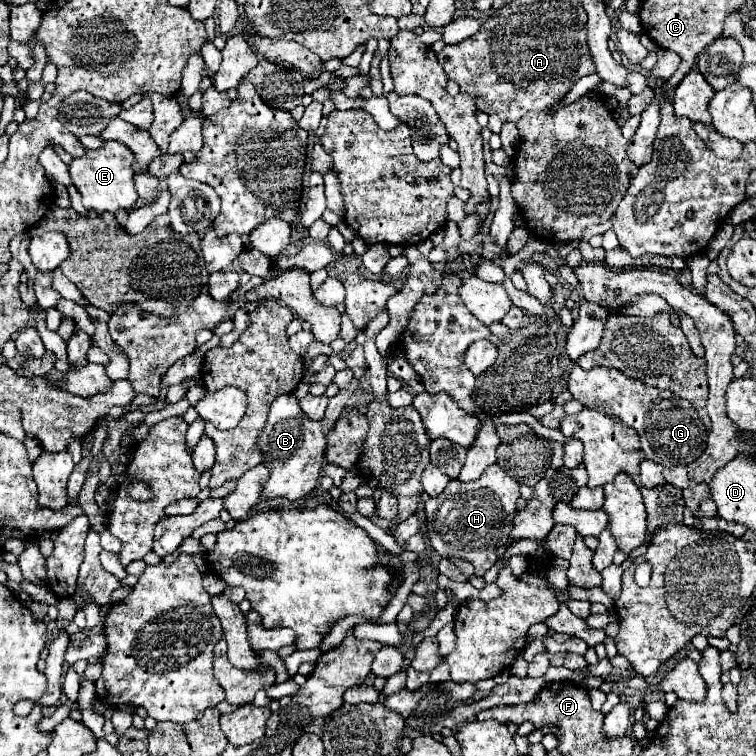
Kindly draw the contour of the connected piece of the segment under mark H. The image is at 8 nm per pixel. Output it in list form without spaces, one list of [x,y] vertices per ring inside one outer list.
[[[499,464],[489,466],[479,480],[475,482],[459,482],[451,480],[447,484],[447,490],[443,494],[429,498],[425,502],[425,528],[431,546],[435,552],[439,552],[443,558],[463,558],[473,564],[475,576],[483,576],[495,562],[497,562],[497,548],[509,542],[509,534],[513,530],[513,518],[515,518],[515,502],[519,498],[519,484],[515,478],[511,478]]]

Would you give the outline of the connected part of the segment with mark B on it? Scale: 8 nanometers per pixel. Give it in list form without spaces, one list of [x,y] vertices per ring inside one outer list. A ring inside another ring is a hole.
[[[353,378],[347,390],[341,390],[337,396],[331,398],[327,414],[323,420],[311,420],[303,414],[303,410],[297,404],[297,398],[293,394],[283,394],[273,400],[269,408],[269,420],[263,428],[261,436],[261,450],[265,454],[263,462],[271,466],[271,478],[267,480],[267,488],[263,490],[263,500],[267,498],[289,498],[299,500],[305,494],[309,494],[317,478],[321,476],[321,464],[323,464],[323,452],[325,452],[325,434],[335,426],[337,418],[343,412],[343,406],[347,406],[349,396],[359,388],[359,380]]]

